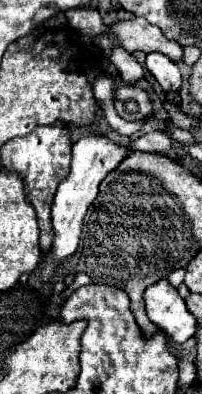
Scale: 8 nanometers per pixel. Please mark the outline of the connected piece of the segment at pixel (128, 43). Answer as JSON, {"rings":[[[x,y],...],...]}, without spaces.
{"rings":[[[143,17],[119,21],[119,23],[111,25],[111,35],[95,37],[95,45],[99,47],[103,57],[111,55],[111,49],[115,43],[119,43],[129,53],[133,53],[133,51],[143,51],[143,53],[157,51],[175,63],[183,59],[183,47],[177,45],[177,41],[169,41],[167,37],[163,37],[161,29],[151,25]]]}

